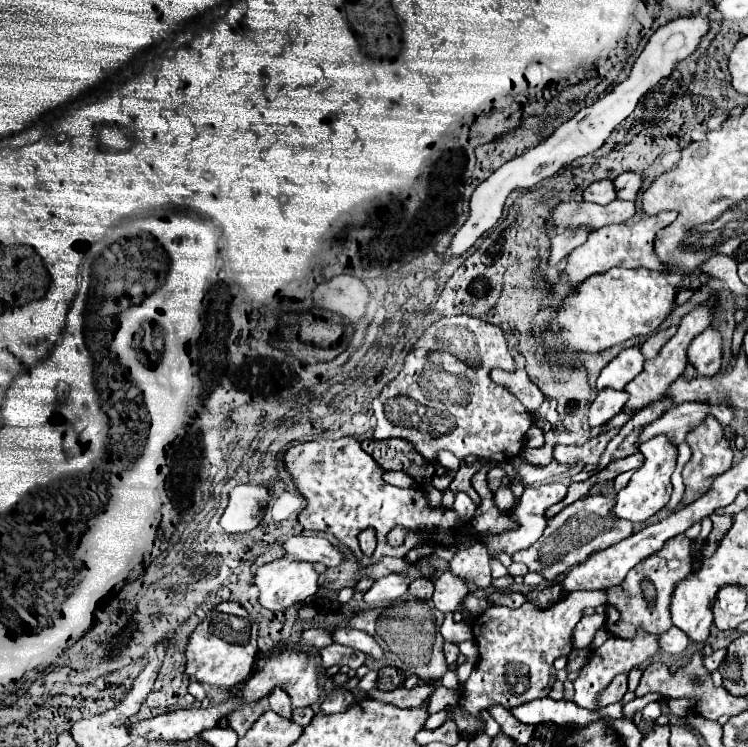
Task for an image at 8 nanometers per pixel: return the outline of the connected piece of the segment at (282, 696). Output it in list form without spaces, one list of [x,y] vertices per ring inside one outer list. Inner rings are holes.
[[[278,689],[278,693],[270,693],[268,697],[268,705],[274,713],[290,719],[292,717],[292,705],[290,705],[290,697],[286,697],[286,693],[282,693],[282,689]]]

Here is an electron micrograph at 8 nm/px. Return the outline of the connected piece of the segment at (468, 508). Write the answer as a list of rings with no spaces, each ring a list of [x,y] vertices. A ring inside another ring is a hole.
[[[456,493],[452,511],[458,515],[460,521],[470,521],[472,515],[474,515],[474,511],[476,511],[476,503],[466,493]]]

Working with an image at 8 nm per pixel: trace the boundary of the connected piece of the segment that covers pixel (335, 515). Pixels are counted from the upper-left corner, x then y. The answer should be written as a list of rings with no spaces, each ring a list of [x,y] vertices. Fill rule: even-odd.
[[[316,437],[314,441],[294,445],[284,455],[284,463],[298,491],[308,499],[306,509],[298,515],[298,523],[304,529],[332,533],[336,539],[340,539],[346,547],[354,551],[360,565],[364,567],[374,565],[374,561],[382,559],[384,555],[404,557],[404,553],[420,545],[422,537],[434,539],[440,545],[454,547],[462,535],[470,533],[470,525],[458,523],[450,509],[430,509],[426,503],[424,489],[382,487],[380,465],[360,447],[360,441],[356,437],[342,437],[336,441]],[[396,525],[402,525],[404,529],[412,531],[404,537],[404,543],[400,547],[388,545],[388,533]],[[366,527],[376,529],[378,545],[372,555],[364,555],[358,547],[358,533]]]

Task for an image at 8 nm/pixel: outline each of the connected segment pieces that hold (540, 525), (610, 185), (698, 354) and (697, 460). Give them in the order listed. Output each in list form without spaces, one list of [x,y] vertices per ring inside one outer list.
[[[562,483],[542,485],[538,489],[528,485],[524,489],[518,505],[510,511],[510,515],[520,523],[518,529],[506,531],[502,535],[476,535],[476,539],[486,543],[490,553],[504,551],[508,555],[534,545],[534,541],[538,541],[538,537],[542,535],[542,531],[546,527],[544,511],[550,505],[562,501],[566,497],[566,491],[568,491],[568,487]]]
[[[612,179],[596,181],[590,187],[586,187],[586,191],[584,191],[584,201],[590,201],[590,203],[608,205],[614,199],[616,199],[616,189],[614,189],[614,181]]]
[[[712,327],[700,333],[690,343],[688,361],[696,367],[698,375],[702,377],[710,377],[718,373],[722,365],[722,335]]]
[[[708,417],[702,425],[698,425],[698,429],[688,433],[686,441],[688,441],[690,449],[692,449],[692,457],[686,463],[686,467],[682,469],[682,479],[684,479],[684,485],[686,485],[686,491],[684,491],[684,497],[682,497],[682,505],[690,505],[698,497],[702,497],[710,489],[712,479],[722,475],[724,471],[728,471],[732,467],[732,447],[730,447],[730,441],[724,437],[722,425],[712,421],[712,417]]]

